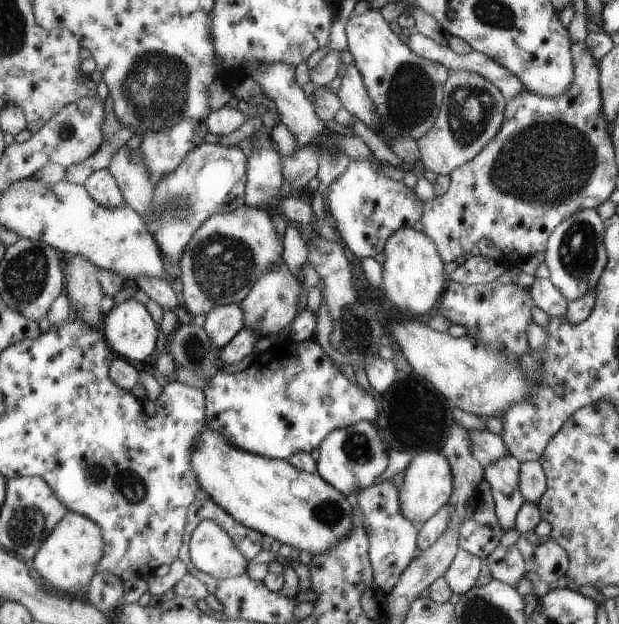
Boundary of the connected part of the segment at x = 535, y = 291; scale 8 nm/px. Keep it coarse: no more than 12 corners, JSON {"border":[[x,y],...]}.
{"border":[[549,279],[528,288],[533,303],[548,317],[566,315],[567,301]]}

